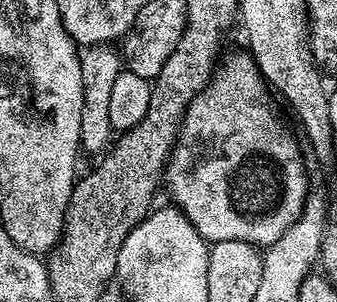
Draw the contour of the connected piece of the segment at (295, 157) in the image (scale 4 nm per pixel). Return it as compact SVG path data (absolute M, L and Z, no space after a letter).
M245 50L242 51L230 51L227 55L225 52L216 63L214 72L210 76L210 83L188 105L186 116L182 118L182 128L178 134L178 140L174 142L174 152L170 155L169 163L166 164L164 187L165 190L170 190L170 195L174 198L171 199L173 206L186 214L188 221L192 221L196 233L202 239L205 239L207 244L213 245L220 241L244 241L259 249L265 249L276 241L280 241L280 237L284 237L286 230L300 217L302 206L306 204L306 196L308 194L306 167L302 164L302 151L298 148L297 141L282 128L281 121L274 116L273 109L266 104L268 84L262 78L254 56Z

